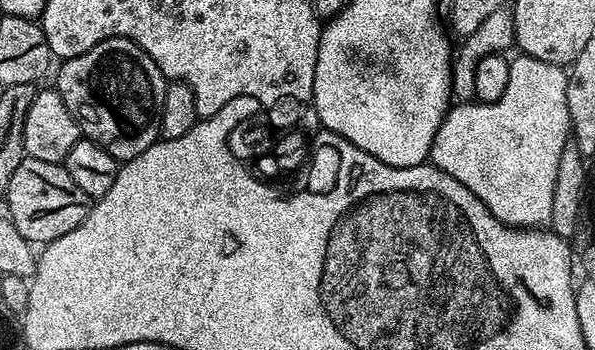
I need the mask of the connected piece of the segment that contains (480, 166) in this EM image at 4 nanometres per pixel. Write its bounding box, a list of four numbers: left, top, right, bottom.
[431,54,572,229]

